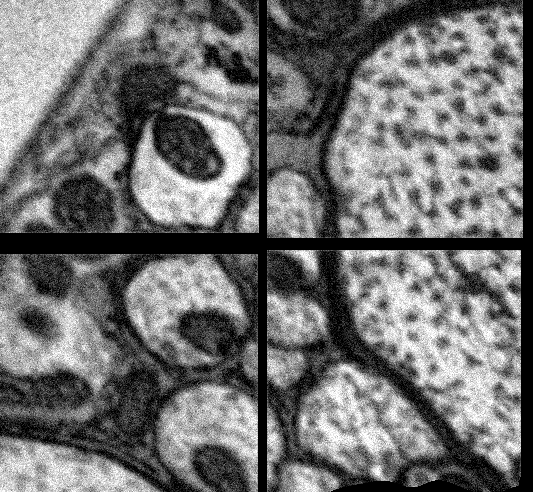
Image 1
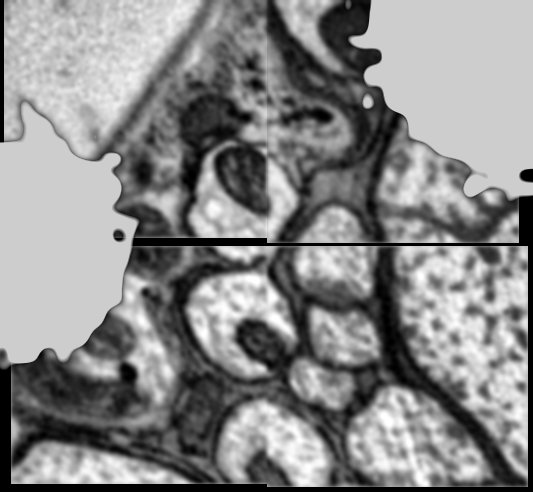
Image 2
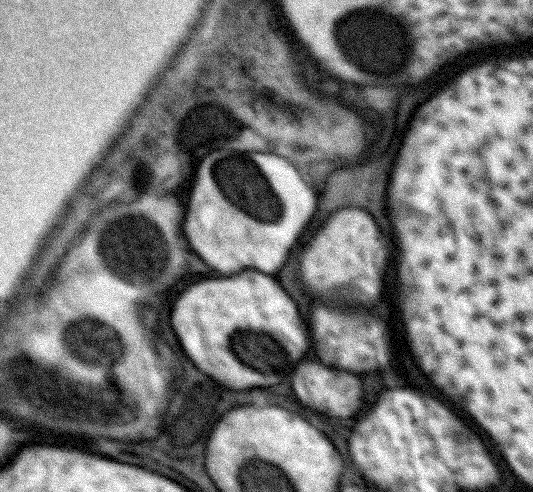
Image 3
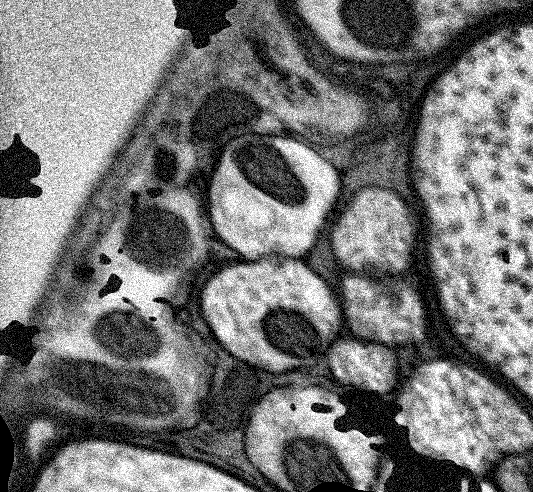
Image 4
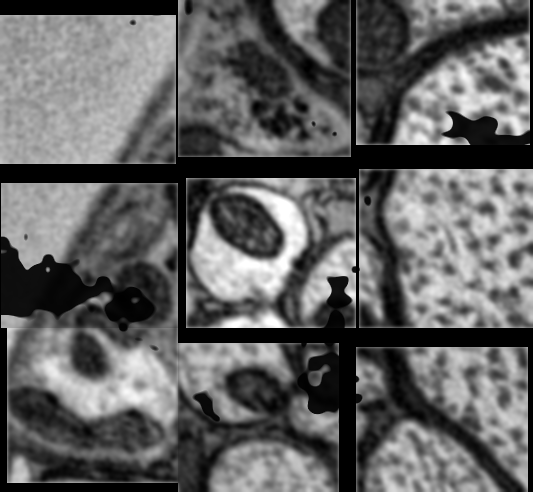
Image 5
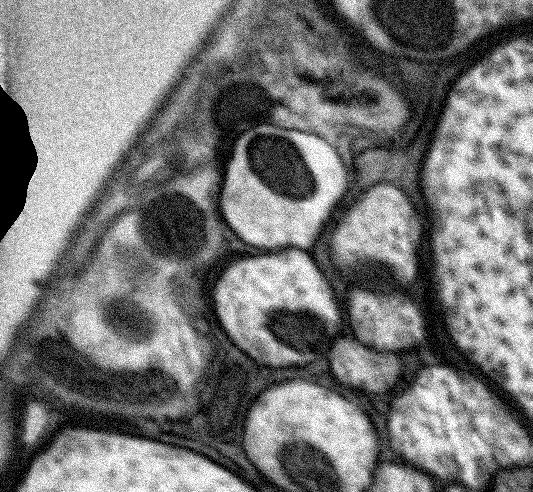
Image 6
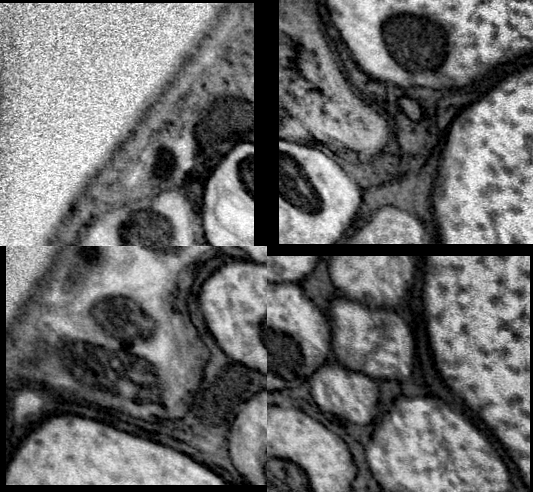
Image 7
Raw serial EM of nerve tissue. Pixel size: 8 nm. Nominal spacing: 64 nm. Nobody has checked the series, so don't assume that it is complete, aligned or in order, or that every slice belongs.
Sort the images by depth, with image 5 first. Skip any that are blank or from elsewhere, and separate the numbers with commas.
5, 1, 6, 2, 3, 4, 7

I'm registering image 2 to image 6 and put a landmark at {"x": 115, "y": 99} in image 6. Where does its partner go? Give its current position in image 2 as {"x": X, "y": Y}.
{"x": 84, "y": 112}

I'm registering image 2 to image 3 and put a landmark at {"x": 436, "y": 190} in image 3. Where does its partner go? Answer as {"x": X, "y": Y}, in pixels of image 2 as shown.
{"x": 422, "y": 187}

